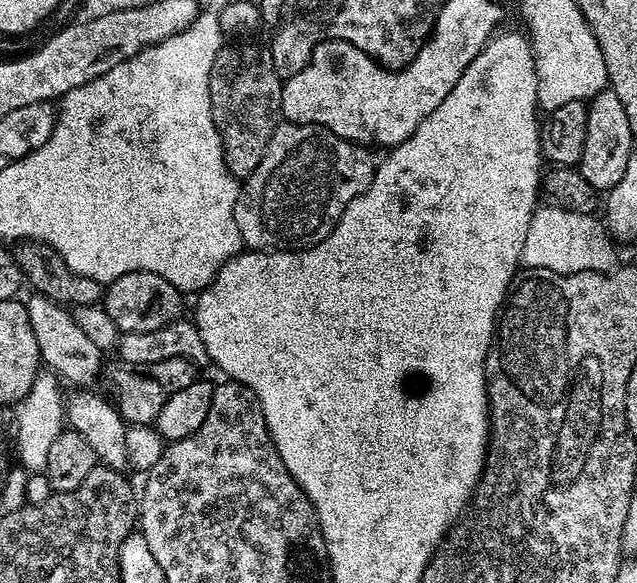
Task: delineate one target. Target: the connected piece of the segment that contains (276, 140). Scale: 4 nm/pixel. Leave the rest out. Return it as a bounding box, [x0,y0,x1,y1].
[234,122,376,251]

